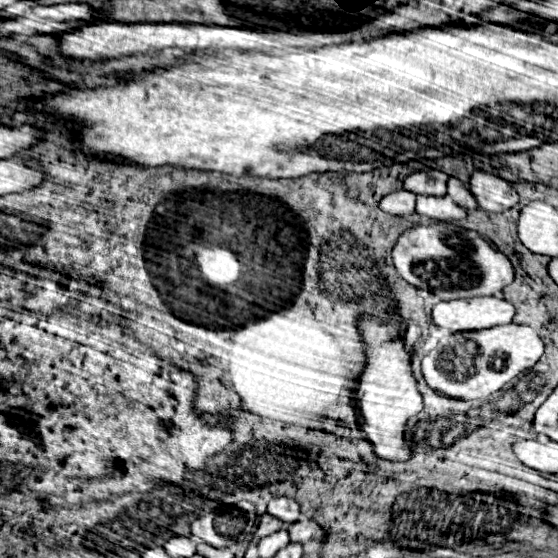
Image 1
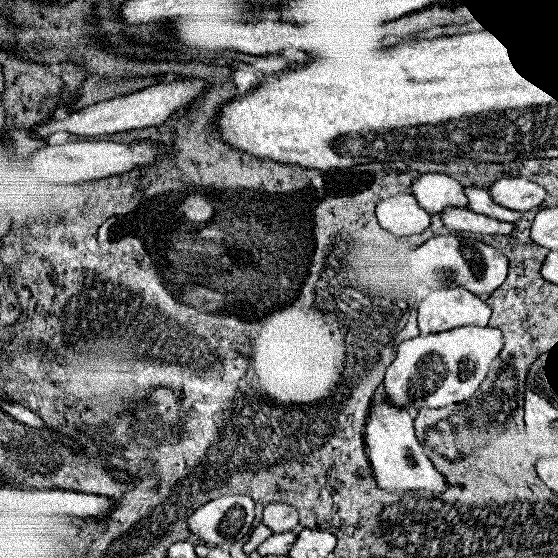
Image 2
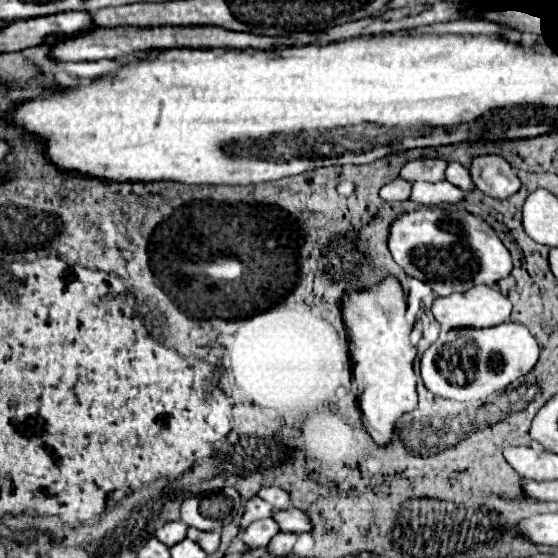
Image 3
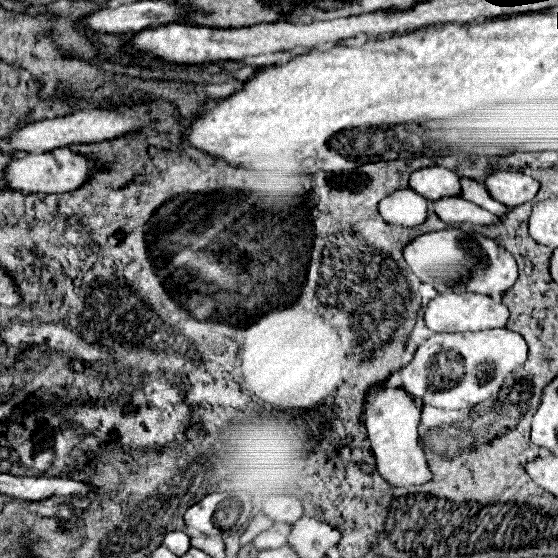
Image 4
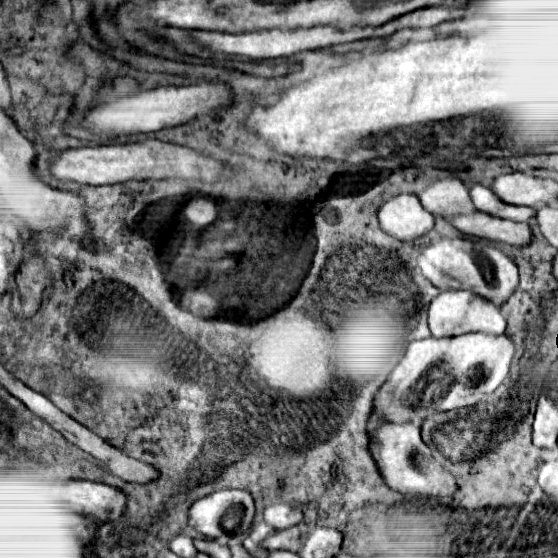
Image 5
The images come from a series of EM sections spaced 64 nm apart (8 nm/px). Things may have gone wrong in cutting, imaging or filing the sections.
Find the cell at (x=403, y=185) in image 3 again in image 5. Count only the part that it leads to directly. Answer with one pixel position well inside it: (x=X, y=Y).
(x=403, y=218)

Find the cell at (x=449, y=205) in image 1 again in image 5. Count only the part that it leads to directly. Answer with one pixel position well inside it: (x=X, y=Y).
(x=476, y=225)

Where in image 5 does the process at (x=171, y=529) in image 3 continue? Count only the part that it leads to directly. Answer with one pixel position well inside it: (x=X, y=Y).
(x=184, y=547)

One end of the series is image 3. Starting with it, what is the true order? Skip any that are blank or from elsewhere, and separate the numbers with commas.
3, 1, 4, 2, 5

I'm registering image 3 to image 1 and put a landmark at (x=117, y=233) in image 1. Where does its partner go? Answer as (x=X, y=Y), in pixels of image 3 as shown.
(x=120, y=235)

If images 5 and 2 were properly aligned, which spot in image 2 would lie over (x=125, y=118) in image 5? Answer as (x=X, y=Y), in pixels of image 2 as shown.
(x=127, y=113)

